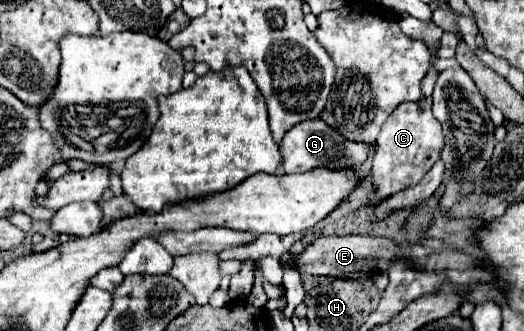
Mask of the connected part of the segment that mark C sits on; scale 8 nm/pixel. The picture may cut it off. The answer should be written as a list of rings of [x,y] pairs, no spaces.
[[[420,98],[416,102],[400,104],[392,116],[384,122],[382,132],[376,140],[376,154],[372,166],[372,194],[368,196],[368,204],[376,204],[396,194],[398,190],[410,188],[422,180],[422,176],[434,166],[440,156],[444,144],[442,126],[432,116],[432,100]]]

